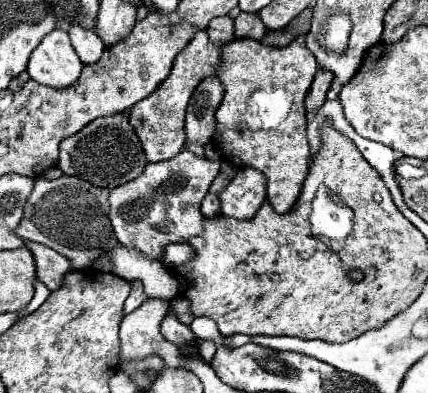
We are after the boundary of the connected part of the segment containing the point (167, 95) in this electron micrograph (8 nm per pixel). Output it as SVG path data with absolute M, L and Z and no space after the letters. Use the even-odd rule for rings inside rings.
M200 30L190 40L190 44L178 54L170 76L150 96L146 96L138 104L134 104L128 118L130 118L130 124L134 126L140 142L142 142L142 148L146 152L148 162L170 160L184 148L184 142L186 142L184 114L186 114L188 100L190 100L194 88L204 78L216 76L216 68L218 68L220 62L222 62L222 44L220 42L212 44L208 34L204 30Z

